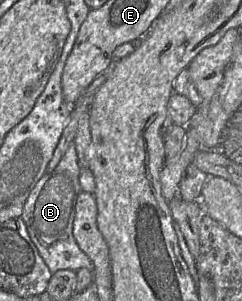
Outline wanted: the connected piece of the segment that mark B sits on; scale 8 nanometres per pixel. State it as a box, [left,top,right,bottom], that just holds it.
[21,143,94,275]

